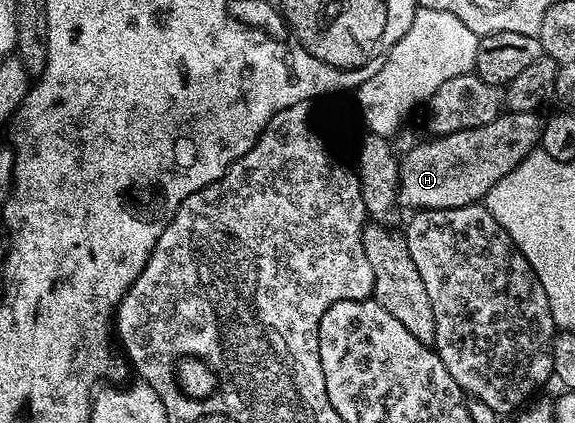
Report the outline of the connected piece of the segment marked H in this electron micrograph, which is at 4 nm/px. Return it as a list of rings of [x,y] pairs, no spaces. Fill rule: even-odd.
[[[504,112],[484,126],[457,131],[412,147],[399,164],[399,203],[413,211],[456,209],[483,201],[496,182],[524,160],[518,154],[518,112]]]

